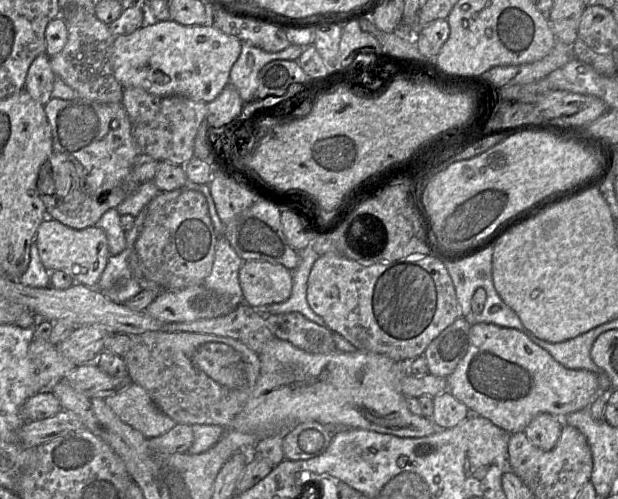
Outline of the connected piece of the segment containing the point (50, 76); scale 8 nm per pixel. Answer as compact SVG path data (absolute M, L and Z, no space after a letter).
M42 53L32 61L24 86L27 93L43 106L52 98L55 80L55 73L50 66L49 58L46 53Z

